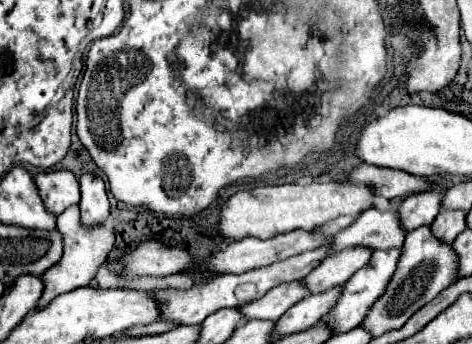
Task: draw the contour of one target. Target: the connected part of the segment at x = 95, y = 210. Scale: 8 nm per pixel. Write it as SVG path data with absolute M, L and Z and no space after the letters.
M84 174L80 178L80 192L82 192L82 200L80 200L82 226L106 224L106 220L110 216L110 204L108 204L108 196L106 196L102 178Z

